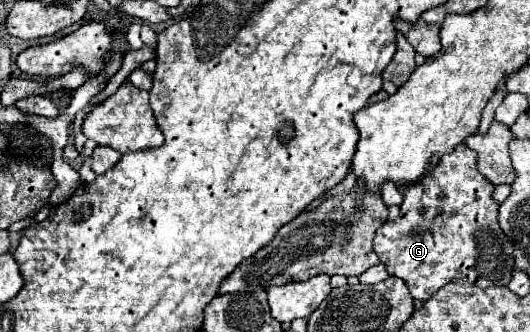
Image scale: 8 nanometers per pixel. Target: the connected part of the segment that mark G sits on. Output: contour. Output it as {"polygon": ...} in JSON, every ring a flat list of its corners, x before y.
{"polygon":[[464,143,458,145,452,153,444,155,430,175,406,187,400,217,396,221,384,223,382,229,376,231,374,251,390,275,406,281,414,299,428,301,440,287,454,279,466,279,476,287,506,285,510,281,514,271,512,245,498,225,498,205,492,201,492,191,494,185,476,169,476,153]]}

